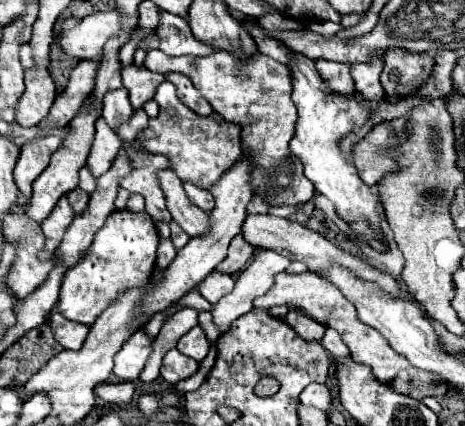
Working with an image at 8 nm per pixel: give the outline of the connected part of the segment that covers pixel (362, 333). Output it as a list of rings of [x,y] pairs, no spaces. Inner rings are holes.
[[[282,272],[278,274],[276,278],[276,284],[272,290],[268,290],[264,296],[256,298],[254,300],[254,308],[272,308],[272,306],[292,306],[294,310],[300,310],[304,312],[306,316],[314,318],[316,322],[324,324],[324,326],[330,326],[334,328],[336,332],[340,332],[344,344],[348,346],[350,350],[350,356],[354,358],[354,362],[360,362],[360,364],[368,364],[378,382],[386,384],[386,376],[388,376],[388,370],[390,370],[390,360],[396,358],[396,352],[388,346],[386,338],[382,338],[382,334],[366,324],[362,324],[356,316],[356,308],[344,298],[344,294],[326,278],[318,276],[318,274],[310,274],[310,272],[302,272],[302,274],[288,274],[288,272]]]

